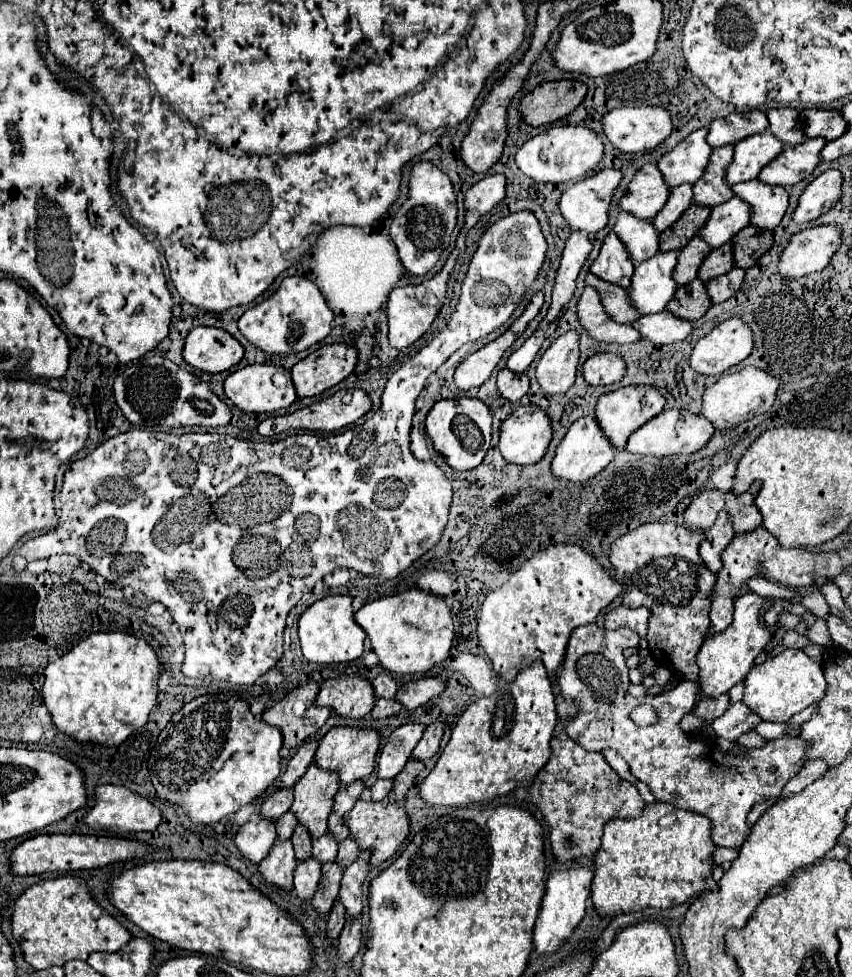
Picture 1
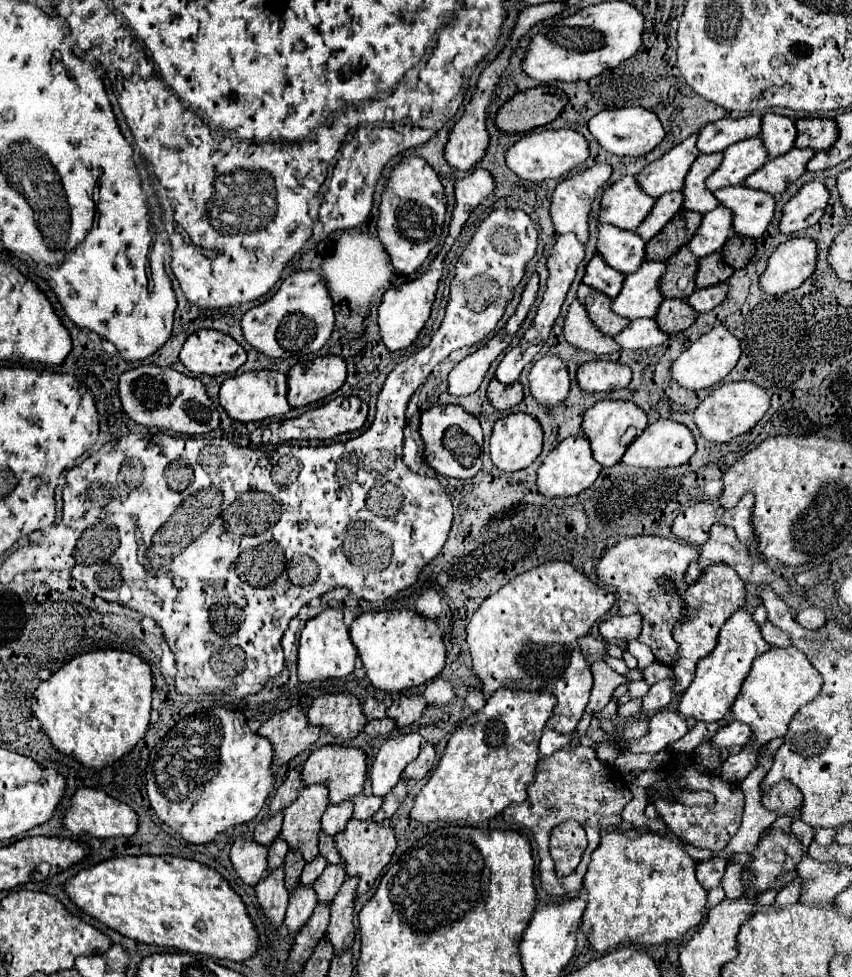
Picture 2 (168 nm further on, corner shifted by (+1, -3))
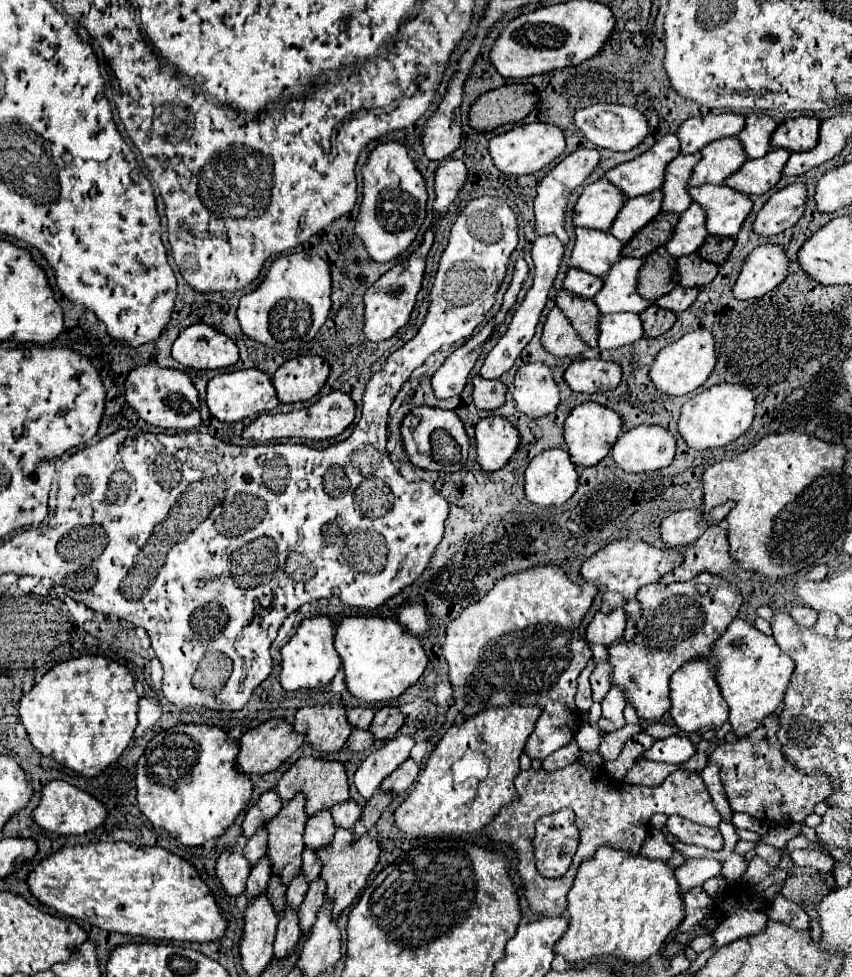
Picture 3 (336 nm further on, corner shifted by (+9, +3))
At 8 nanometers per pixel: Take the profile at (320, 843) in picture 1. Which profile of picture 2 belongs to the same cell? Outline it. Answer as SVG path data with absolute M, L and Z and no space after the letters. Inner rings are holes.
M317 856L313 862L305 864L303 874L301 874L301 886L313 886L313 882L319 878L319 874L325 870L327 862L323 856Z

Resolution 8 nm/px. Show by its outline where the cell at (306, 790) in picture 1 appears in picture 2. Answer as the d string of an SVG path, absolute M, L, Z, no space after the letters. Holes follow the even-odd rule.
M323 784L307 786L299 790L295 804L283 810L283 828L279 838L289 844L289 850L299 850L305 862L311 862L317 854L317 838L321 832L321 816L329 806L329 792Z

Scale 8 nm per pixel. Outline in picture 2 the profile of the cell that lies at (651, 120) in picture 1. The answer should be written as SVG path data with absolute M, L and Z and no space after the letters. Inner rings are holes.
M619 108L619 110L603 110L589 120L589 132L595 140L611 154L617 156L643 156L651 152L665 136L665 130L651 110L645 108Z

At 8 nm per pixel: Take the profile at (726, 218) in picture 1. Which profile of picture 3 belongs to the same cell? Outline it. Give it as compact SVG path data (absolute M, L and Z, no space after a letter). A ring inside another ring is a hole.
M693 202L679 218L679 224L675 228L675 234L671 242L667 242L667 252L675 258L687 256L691 252L697 252L705 238L707 238L707 226L705 226L705 210L697 202Z

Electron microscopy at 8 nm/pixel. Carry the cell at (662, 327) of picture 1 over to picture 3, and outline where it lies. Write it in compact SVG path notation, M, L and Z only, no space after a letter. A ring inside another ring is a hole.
M607 314L599 322L599 348L621 348L645 336L643 322L637 314Z

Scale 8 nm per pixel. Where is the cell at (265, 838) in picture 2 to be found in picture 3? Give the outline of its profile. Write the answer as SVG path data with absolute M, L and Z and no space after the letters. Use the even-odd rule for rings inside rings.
M259 826L259 830L247 840L243 848L243 856L249 858L251 864L255 864L265 852L267 852L267 828Z

